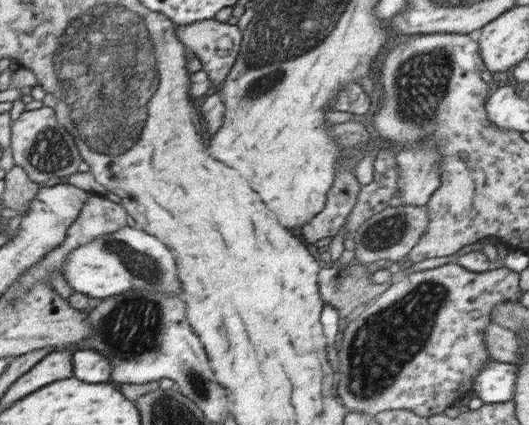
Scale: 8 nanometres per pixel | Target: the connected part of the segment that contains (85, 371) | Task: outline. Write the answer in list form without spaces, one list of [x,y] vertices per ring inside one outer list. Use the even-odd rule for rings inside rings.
[[[79,349],[72,353],[73,356],[73,368],[75,368],[75,378],[87,382],[103,382],[109,378],[109,358],[103,358],[99,352],[94,349]]]

